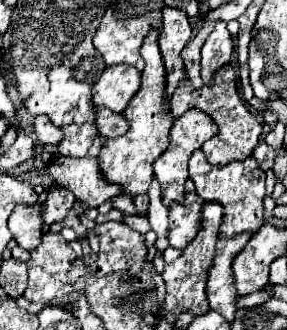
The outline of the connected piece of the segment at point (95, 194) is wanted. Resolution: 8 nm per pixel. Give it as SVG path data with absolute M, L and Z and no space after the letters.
M97 138L83 158L71 158L71 156L57 156L51 160L47 172L53 178L53 182L67 186L75 198L87 206L97 208L105 200L119 196L121 188L117 184L109 184L101 172L99 172L99 150L101 140Z

